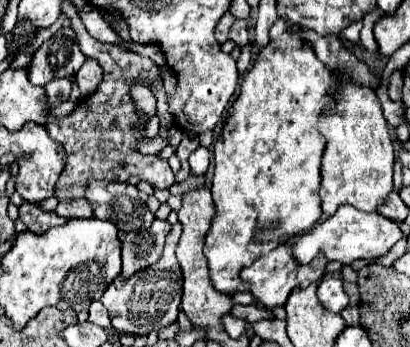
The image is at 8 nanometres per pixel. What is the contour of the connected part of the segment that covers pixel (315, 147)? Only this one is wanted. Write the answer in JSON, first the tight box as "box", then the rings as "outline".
{"box":[204,32,338,292],"outline":[[[292,32],[272,38],[270,44],[258,52],[256,62],[246,72],[240,96],[230,106],[220,140],[214,144],[216,172],[210,190],[216,216],[206,236],[204,256],[208,258],[212,284],[220,292],[244,292],[246,284],[240,280],[242,268],[250,266],[254,258],[268,254],[290,237],[312,229],[320,220],[320,158],[324,154],[326,138],[318,132],[318,120],[326,110],[328,114],[334,110],[332,94],[336,86],[338,78],[332,70],[316,58],[312,46],[302,36]]]}

